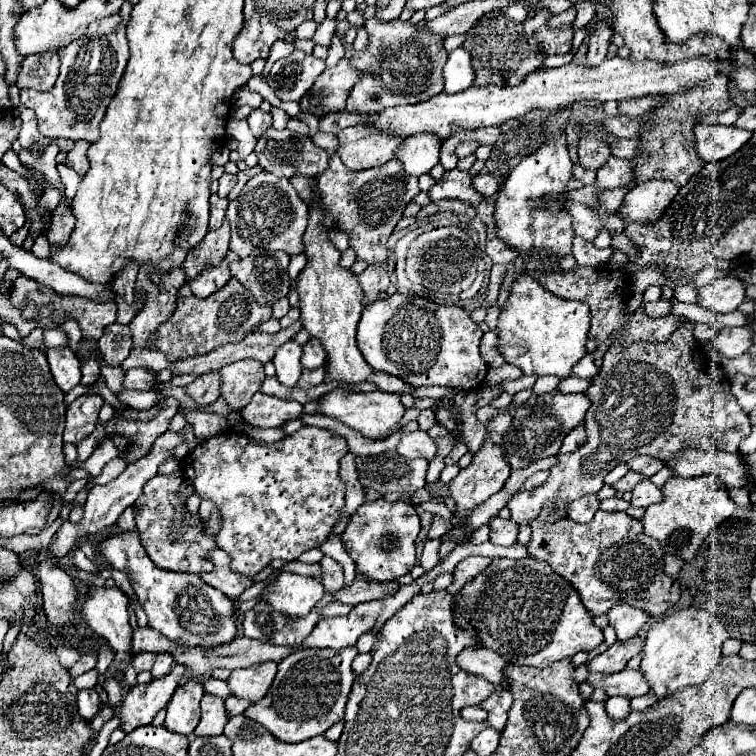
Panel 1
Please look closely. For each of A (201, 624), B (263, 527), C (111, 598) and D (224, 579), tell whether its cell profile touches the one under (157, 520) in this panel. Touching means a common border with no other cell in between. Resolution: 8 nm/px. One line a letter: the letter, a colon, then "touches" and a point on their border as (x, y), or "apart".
A: touches (157, 565)
B: touches (184, 475)
C: apart
D: touches (210, 561)

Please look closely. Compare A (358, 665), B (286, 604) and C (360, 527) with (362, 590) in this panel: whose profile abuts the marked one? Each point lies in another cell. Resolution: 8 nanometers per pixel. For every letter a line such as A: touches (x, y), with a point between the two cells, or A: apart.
A: apart
B: touches (319, 599)
C: touches (382, 582)

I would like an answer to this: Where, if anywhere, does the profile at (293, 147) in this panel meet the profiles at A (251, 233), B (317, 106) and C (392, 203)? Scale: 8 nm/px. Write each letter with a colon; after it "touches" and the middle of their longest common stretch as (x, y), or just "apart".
A: touches (276, 175)
B: apart
C: touches (327, 167)

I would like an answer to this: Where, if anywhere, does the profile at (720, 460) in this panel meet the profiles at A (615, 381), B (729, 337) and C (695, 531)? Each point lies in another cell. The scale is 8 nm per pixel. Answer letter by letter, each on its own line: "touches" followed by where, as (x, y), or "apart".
A: touches (700, 449)
B: apart
C: touches (703, 475)

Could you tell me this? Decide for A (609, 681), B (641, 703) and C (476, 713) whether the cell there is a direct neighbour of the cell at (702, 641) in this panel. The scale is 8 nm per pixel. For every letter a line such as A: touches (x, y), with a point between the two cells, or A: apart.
A: touches (645, 678)
B: touches (654, 694)
C: apart

